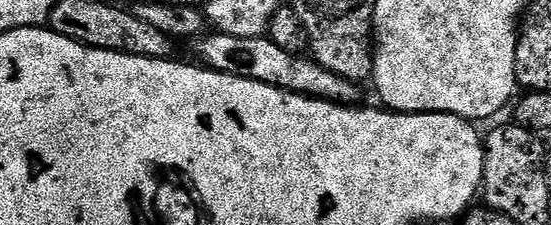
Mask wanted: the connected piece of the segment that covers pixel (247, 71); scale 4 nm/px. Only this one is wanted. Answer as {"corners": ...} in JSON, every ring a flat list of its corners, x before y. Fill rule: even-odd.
{"corners":[[218,32,204,33,202,38,194,39,195,54,202,63,205,63,210,69,220,70,226,74,235,74,239,78,248,78,264,82,270,86,277,86,282,90,291,90,295,94,306,94,308,98,324,98,326,102,338,102,340,106,355,106,358,103,360,87,347,78,329,72,315,61,314,57,304,56,302,54,290,54,280,48,271,37,262,38,238,38,228,34]]}

